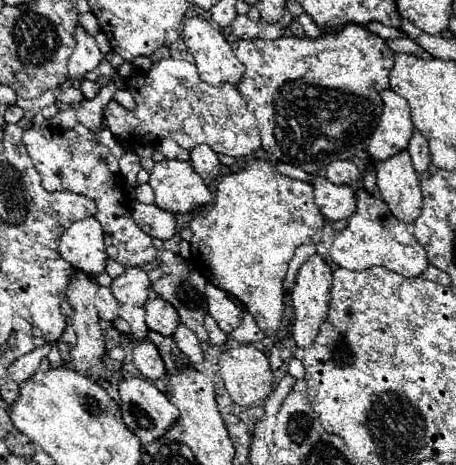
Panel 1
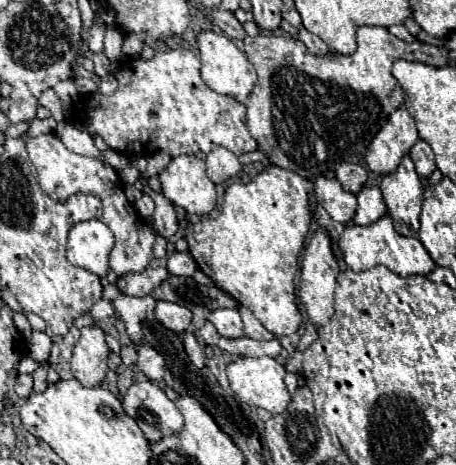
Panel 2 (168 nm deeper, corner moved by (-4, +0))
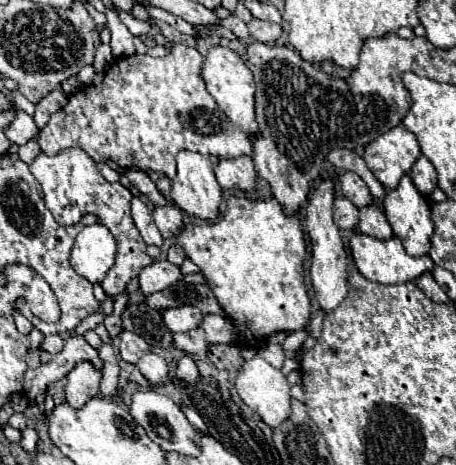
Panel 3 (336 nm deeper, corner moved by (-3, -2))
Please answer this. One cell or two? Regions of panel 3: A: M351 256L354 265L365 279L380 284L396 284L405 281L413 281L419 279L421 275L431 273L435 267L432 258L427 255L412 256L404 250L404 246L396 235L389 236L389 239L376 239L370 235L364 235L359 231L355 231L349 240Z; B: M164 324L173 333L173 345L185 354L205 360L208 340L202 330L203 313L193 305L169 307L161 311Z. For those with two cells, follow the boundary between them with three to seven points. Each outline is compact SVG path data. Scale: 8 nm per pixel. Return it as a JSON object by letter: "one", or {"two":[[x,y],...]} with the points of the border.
{"A":"one","B":{"two":[[200,326],[198,325],[173,334]]}}

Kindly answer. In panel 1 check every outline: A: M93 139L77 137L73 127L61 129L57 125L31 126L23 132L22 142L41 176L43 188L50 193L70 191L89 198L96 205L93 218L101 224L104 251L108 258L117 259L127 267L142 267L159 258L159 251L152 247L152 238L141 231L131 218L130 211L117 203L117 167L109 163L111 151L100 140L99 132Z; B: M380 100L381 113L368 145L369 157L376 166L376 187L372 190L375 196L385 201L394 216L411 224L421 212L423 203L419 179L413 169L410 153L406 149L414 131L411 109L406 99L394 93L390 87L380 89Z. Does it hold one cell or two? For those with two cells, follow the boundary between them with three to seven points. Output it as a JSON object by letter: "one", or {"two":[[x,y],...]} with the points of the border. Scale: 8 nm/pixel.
{"A":"one","B":{"two":[[405,148],[399,148],[391,155],[374,161]]}}

